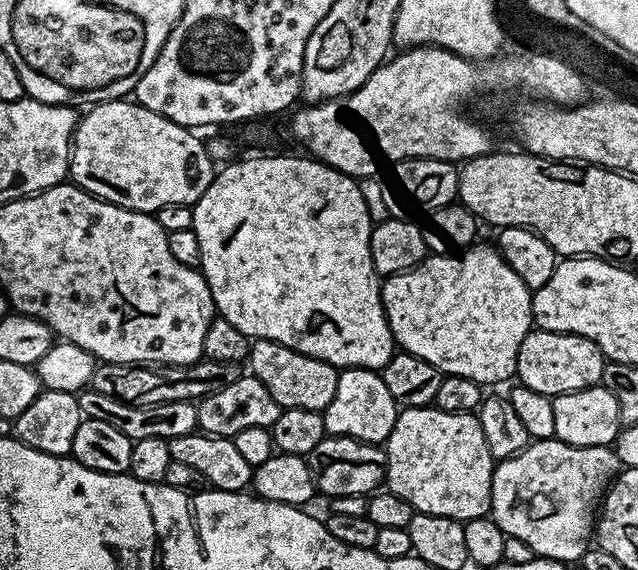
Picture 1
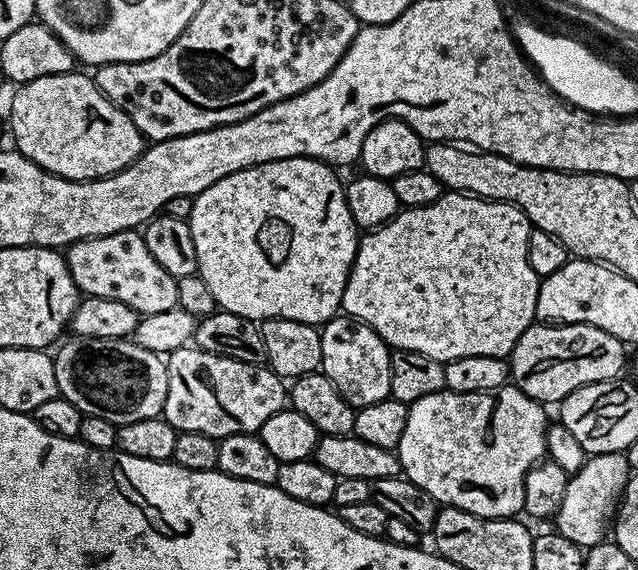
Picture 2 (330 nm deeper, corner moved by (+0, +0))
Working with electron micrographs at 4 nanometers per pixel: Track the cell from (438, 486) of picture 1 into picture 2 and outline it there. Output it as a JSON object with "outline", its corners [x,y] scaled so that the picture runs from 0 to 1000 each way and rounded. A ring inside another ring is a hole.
{"outline":[[[807,677],[781,681],[776,688],[704,688],[697,684],[668,691],[668,698],[655,698],[655,705],[639,711],[636,756],[630,761],[630,775],[624,788],[627,826],[643,846],[649,846],[649,853],[668,860],[668,867],[674,867],[674,874],[680,874],[685,886],[730,895],[737,902],[754,905],[763,912],[807,907],[821,888],[821,840],[824,832],[856,800],[856,761],[859,760],[862,732],[853,721],[856,716],[848,704],[831,698],[817,681]]]}

